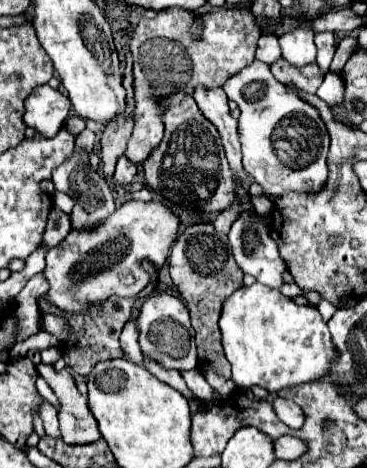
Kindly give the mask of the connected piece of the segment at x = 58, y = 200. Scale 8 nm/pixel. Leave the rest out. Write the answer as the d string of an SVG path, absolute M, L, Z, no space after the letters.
M54 191L54 205L56 205L56 207L60 207L64 213L70 213L70 211L72 211L72 207L74 207L72 197L70 197L70 195L66 195L66 193L62 193L62 191Z

